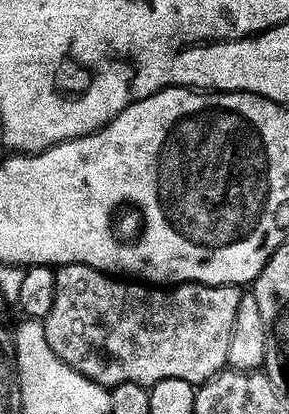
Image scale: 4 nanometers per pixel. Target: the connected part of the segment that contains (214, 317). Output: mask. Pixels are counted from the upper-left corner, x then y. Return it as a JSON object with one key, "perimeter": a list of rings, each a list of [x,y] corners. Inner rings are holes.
{"perimeter":[[[72,263],[71,265],[59,265],[54,269],[56,279],[56,295],[52,295],[52,307],[46,317],[41,318],[40,327],[44,335],[48,335],[48,347],[56,351],[68,367],[72,367],[80,375],[92,379],[98,385],[119,385],[120,383],[140,383],[144,386],[160,383],[160,379],[184,379],[195,387],[207,381],[209,377],[215,377],[217,373],[227,368],[228,339],[232,335],[232,323],[236,321],[236,307],[240,305],[243,290],[237,285],[201,285],[195,281],[189,281],[186,285],[173,287],[151,287],[146,283],[135,283],[130,279],[119,279],[109,273],[101,273],[87,265]]]}

